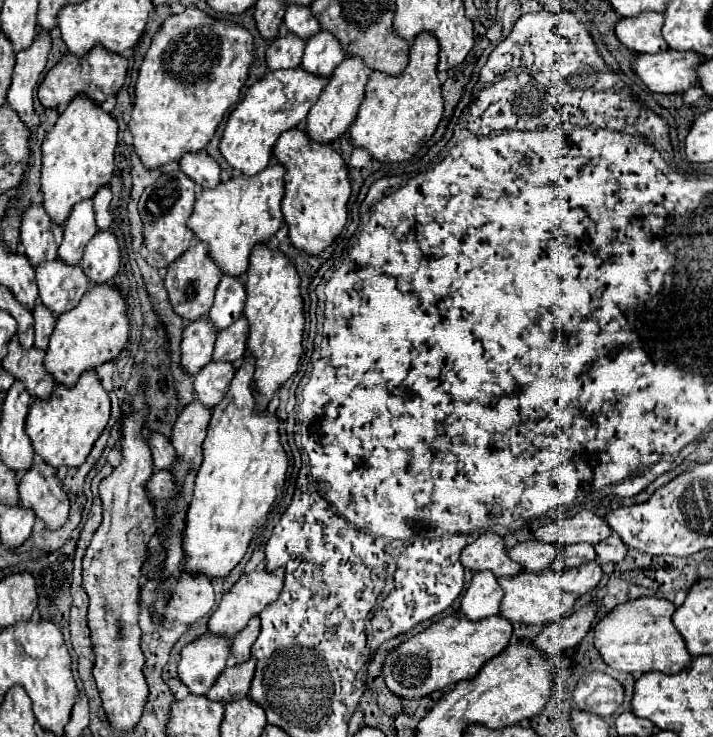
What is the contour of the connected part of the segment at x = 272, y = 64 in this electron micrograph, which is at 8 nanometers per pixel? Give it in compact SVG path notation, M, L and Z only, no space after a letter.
M287 33L283 37L273 39L273 43L267 49L269 71L299 67L303 57L303 47L305 43L301 43L301 39L293 39L293 35L287 35Z

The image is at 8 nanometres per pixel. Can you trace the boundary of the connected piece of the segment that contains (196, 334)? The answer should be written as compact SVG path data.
M201 319L201 323L189 323L183 329L183 341L181 341L181 361L185 373L195 375L199 369L203 369L213 355L213 343L215 335L209 331L209 321Z

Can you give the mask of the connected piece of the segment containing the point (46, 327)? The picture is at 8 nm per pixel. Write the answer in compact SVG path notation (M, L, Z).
M41 303L33 309L33 319L35 319L35 347L37 349L47 349L47 343L49 343L49 337L55 329L55 317L53 313L43 307Z

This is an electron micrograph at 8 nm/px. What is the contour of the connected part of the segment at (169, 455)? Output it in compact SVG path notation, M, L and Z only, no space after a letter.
M161 433L147 435L147 441L149 441L151 455L153 455L153 467L155 469L169 469L175 463L175 451L173 451L171 441Z

